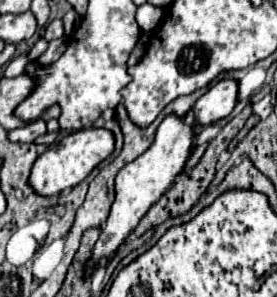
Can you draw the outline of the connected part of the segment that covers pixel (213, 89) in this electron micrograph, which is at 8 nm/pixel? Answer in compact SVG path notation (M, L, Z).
M232 78L218 80L212 84L194 104L194 118L198 124L206 126L220 118L226 118L238 100L238 82Z

